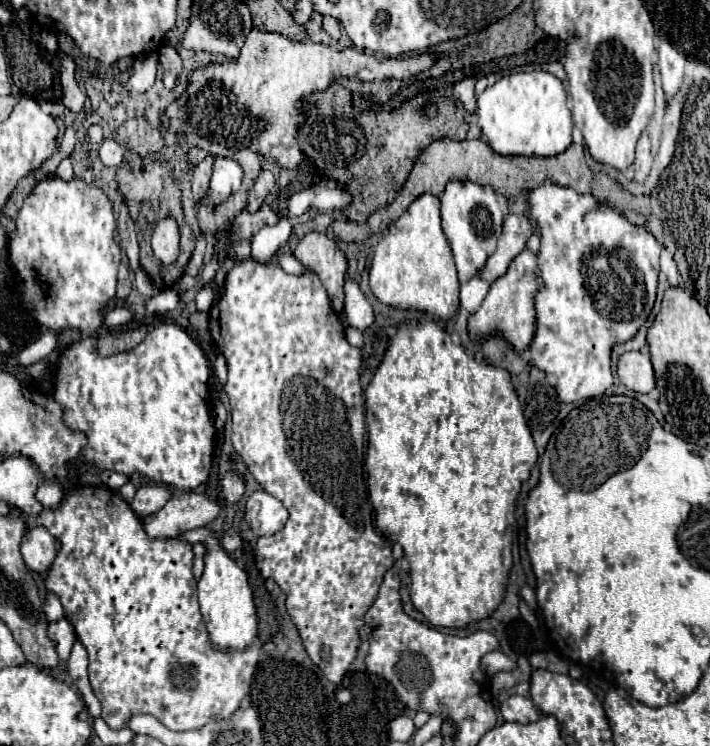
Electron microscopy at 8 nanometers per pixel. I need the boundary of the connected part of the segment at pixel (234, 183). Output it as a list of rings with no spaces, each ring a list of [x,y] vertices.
[[[214,156],[212,178],[208,182],[208,190],[206,190],[202,204],[214,208],[214,206],[222,204],[224,200],[228,200],[228,196],[232,196],[234,192],[240,190],[242,176],[244,176],[244,170],[234,158]]]

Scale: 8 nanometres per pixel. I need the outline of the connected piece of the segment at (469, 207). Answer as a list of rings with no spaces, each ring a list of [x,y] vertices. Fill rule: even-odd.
[[[450,180],[444,192],[440,194],[440,218],[442,218],[442,230],[448,238],[456,262],[458,280],[460,284],[466,284],[470,278],[478,274],[486,258],[494,252],[498,236],[502,232],[504,214],[500,210],[496,192],[490,186],[482,186],[478,182]]]

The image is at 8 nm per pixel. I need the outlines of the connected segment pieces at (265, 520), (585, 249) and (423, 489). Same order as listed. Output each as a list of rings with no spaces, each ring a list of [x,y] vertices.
[[[264,490],[254,492],[246,502],[246,522],[256,536],[272,536],[280,532],[288,520],[284,504]]]
[[[542,182],[526,190],[524,198],[530,208],[530,220],[536,222],[540,234],[540,250],[536,254],[540,290],[534,296],[536,332],[530,344],[530,366],[556,378],[554,388],[564,404],[602,398],[604,390],[612,386],[612,346],[630,340],[652,312],[658,284],[658,254],[662,246],[644,226],[632,224],[614,208],[602,202],[588,208],[588,194],[580,194],[572,186]]]
[[[426,322],[418,326],[400,326],[398,334],[390,340],[386,356],[378,366],[372,382],[368,384],[364,396],[366,396],[366,426],[368,426],[368,450],[366,450],[364,466],[368,470],[370,502],[376,510],[376,528],[390,542],[398,542],[404,548],[404,556],[410,564],[410,578],[412,578],[410,584],[412,606],[418,612],[422,612],[432,626],[442,626],[442,628],[464,628],[468,624],[488,618],[504,598],[504,586],[512,568],[512,536],[510,536],[508,512],[518,498],[522,482],[528,480],[530,468],[538,458],[534,440],[522,416],[522,408],[510,384],[508,372],[470,358],[466,350],[460,344],[454,344],[452,338],[444,330],[440,330],[434,322]]]

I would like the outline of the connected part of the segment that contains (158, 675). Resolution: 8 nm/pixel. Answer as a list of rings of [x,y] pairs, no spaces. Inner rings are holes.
[[[86,486],[80,490],[74,490],[72,494],[68,494],[58,508],[44,508],[44,512],[40,516],[36,516],[36,524],[46,526],[50,530],[52,536],[60,538],[62,542],[62,550],[58,554],[58,562],[54,562],[48,570],[48,578],[46,578],[46,588],[52,590],[54,594],[60,596],[64,612],[66,612],[66,620],[74,626],[78,640],[86,646],[88,650],[88,674],[90,674],[90,684],[94,688],[94,694],[98,696],[100,704],[102,704],[102,720],[112,728],[112,730],[122,730],[126,726],[126,722],[130,720],[130,716],[134,714],[152,714],[154,718],[158,718],[168,730],[200,730],[204,724],[208,722],[216,722],[222,718],[230,718],[230,714],[234,714],[242,702],[242,698],[248,694],[250,690],[250,682],[252,676],[256,672],[256,664],[260,660],[260,648],[258,646],[250,646],[244,652],[240,650],[228,650],[228,652],[216,652],[212,650],[212,644],[208,644],[208,634],[206,634],[206,626],[202,622],[202,614],[198,608],[198,598],[196,598],[196,588],[192,582],[192,546],[180,538],[168,538],[168,540],[152,540],[148,538],[148,534],[142,528],[140,518],[134,514],[134,510],[130,508],[130,504],[126,500],[122,500],[122,496],[118,496],[116,490],[110,488],[102,488],[102,486]]]

